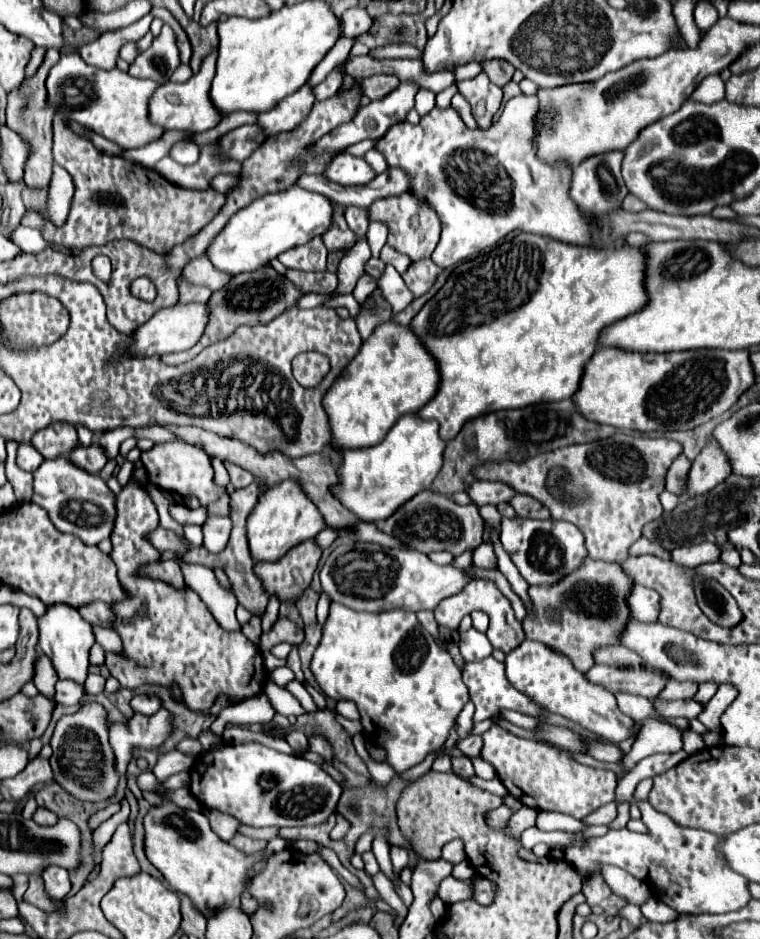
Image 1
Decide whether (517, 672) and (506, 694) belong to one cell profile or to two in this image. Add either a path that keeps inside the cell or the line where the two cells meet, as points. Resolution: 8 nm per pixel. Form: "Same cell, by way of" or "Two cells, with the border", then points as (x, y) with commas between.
Two cells, with the border (504, 662), (508, 681), (518, 691), (521, 691), (521, 694), (528, 695), (529, 698), (533, 699), (533, 702), (544, 707)

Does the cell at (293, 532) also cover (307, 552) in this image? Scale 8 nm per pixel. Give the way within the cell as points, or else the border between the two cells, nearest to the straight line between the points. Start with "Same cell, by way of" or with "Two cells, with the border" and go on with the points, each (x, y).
Two cells, with the border (255, 562), (272, 562), (281, 559), (288, 551), (290, 551), (290, 549), (292, 549), (292, 547), (296, 547), (297, 544), (313, 539)

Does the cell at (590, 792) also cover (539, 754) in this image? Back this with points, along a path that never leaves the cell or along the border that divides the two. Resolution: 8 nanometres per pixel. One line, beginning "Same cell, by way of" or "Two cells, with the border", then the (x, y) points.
Same cell, by way of (584, 787), (562, 769), (544, 764)

